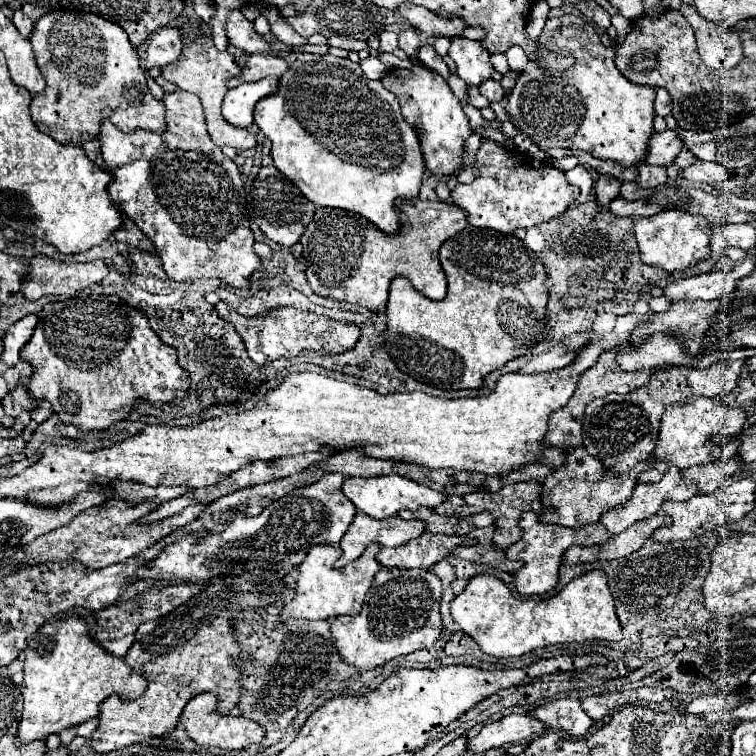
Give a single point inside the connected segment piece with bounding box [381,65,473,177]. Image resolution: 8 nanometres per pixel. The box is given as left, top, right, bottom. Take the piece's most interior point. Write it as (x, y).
(427, 102)

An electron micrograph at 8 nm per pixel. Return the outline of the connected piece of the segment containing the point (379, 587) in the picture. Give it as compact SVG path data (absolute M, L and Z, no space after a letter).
M381 569L357 615L341 615L331 621L333 645L341 661L369 671L399 655L431 647L441 633L441 581L429 569Z

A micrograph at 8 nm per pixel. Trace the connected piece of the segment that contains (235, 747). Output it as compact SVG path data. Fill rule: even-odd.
M201 693L201 695L195 695L183 709L181 717L179 717L179 723L181 727L187 731L189 739L203 745L203 747L219 747L219 749L225 749L225 751L241 751L241 749L247 749L249 745L257 745L263 741L265 737L265 731L245 719L245 717L223 717L223 715L217 715L217 697L213 693Z

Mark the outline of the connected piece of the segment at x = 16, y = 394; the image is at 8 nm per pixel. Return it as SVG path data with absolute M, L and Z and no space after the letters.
M19 385L13 393L9 393L3 399L3 407L9 415L19 415L21 411L33 411L35 409L35 401L25 391L27 389L23 385Z

